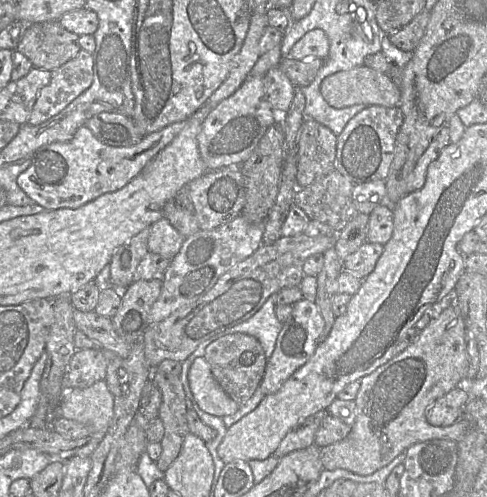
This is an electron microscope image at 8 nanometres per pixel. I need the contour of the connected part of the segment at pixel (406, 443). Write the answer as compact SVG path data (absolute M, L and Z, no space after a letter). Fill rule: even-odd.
M456 305L434 313L418 338L401 353L360 380L355 398L356 420L346 438L320 448L320 459L327 470L345 469L367 476L388 465L410 446L434 439L459 442L471 429L471 422L462 416L450 426L428 423L428 408L439 397L459 386L467 377L466 328Z

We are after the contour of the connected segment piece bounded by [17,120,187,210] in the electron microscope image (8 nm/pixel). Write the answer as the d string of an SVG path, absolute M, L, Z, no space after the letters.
M187 120L175 122L146 134L130 147L106 145L95 138L86 126L81 126L67 142L54 142L39 148L31 165L17 178L18 186L37 205L46 210L77 209L103 194L125 187L169 145L183 129Z

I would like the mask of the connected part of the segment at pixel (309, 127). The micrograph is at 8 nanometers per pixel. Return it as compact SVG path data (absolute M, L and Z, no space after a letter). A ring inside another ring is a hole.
M305 118L300 128L297 146L298 188L335 170L337 135L325 125Z

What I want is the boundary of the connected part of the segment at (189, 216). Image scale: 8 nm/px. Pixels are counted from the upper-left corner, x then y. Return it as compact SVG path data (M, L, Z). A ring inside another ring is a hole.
M189 185L182 187L163 208L163 218L185 238L196 233L200 228L195 209L189 195Z

